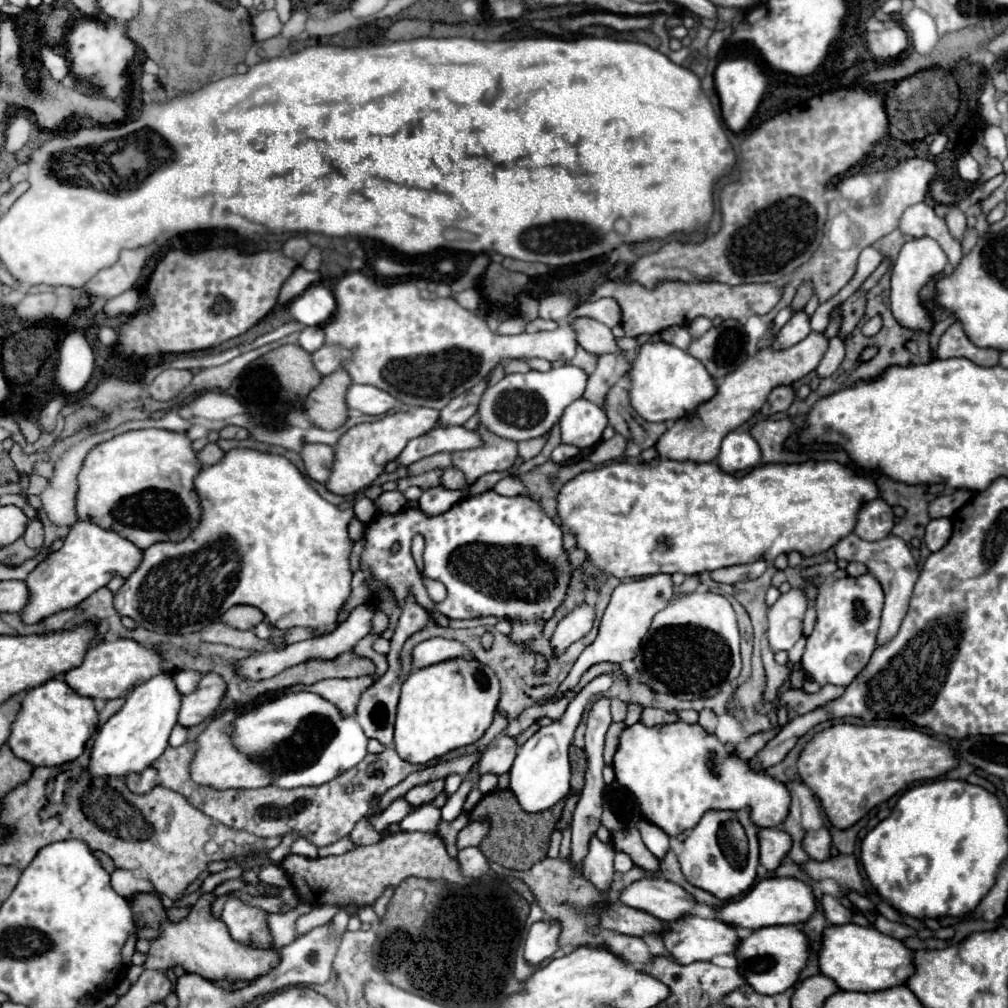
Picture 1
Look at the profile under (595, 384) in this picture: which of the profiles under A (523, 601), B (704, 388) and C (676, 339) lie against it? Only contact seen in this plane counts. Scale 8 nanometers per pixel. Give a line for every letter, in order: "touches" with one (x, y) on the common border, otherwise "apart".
A: apart
B: touches (630, 366)
C: apart

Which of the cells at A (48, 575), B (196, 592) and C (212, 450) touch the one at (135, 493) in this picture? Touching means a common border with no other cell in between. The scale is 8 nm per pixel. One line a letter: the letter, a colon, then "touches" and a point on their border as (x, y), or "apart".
A: touches (112, 531)
B: touches (194, 526)
C: touches (197, 459)

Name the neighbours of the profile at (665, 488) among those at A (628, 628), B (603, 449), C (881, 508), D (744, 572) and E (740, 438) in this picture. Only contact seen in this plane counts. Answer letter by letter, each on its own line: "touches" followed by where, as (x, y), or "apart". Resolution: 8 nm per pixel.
A: touches (648, 575)
B: touches (606, 462)
C: touches (859, 507)
D: touches (742, 563)
E: touches (722, 469)

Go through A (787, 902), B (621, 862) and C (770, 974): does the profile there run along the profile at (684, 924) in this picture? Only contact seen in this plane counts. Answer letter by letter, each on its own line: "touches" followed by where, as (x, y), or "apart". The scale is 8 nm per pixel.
A: touches (725, 923)
B: apart
C: touches (738, 944)

